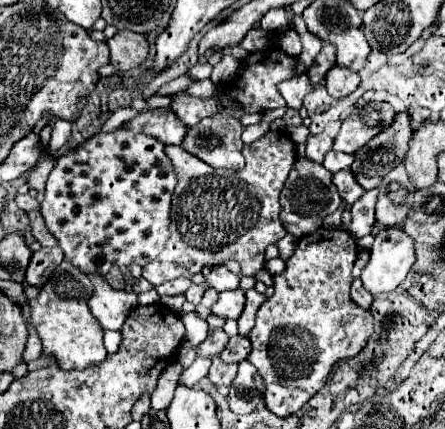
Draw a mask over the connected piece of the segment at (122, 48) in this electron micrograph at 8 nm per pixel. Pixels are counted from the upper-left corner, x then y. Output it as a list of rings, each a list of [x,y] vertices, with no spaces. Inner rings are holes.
[[[118,31],[106,43],[110,49],[110,63],[116,71],[128,71],[148,57],[148,41],[140,33]]]

